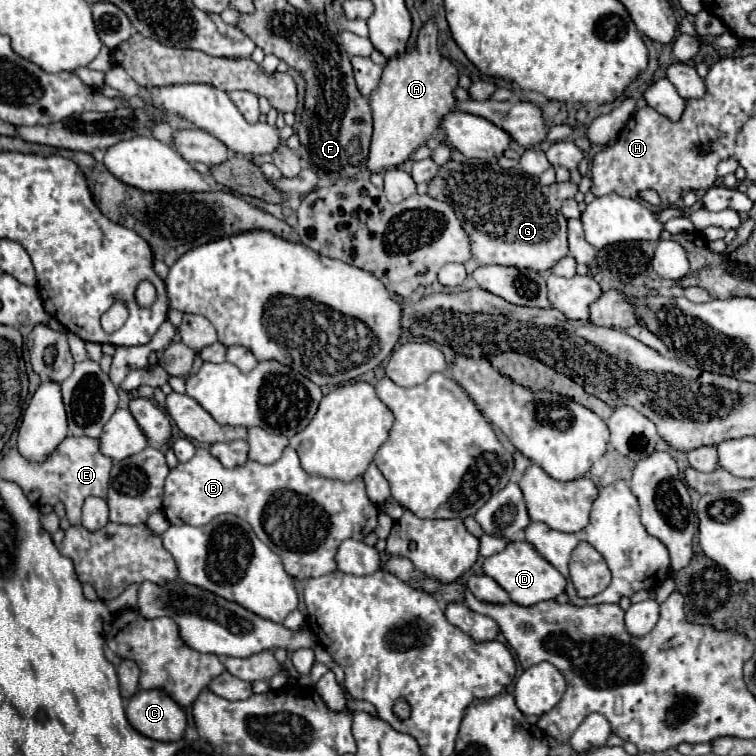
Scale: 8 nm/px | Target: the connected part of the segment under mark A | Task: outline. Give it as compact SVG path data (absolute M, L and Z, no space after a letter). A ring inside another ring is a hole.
M427 18L427 22L423 22L423 26L417 34L415 46L407 54L401 54L399 58L391 58L387 62L387 66L383 68L379 86L369 94L369 106L371 106L373 122L375 122L373 140L371 140L371 148L369 148L369 160L367 160L367 168L371 172L381 172L385 168L395 168L395 166L403 164L419 146L423 146L429 140L429 136L433 132L439 130L439 120L445 114L449 114L455 106L453 90L457 86L457 76L459 76L457 68L447 58L443 58L437 50L435 20Z

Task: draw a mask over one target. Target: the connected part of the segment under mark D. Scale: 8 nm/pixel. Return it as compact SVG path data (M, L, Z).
M525 540L509 542L505 550L485 558L483 574L491 576L511 596L511 602L519 606L533 606L543 600L553 600L557 594L565 590L563 576L535 550L533 544Z

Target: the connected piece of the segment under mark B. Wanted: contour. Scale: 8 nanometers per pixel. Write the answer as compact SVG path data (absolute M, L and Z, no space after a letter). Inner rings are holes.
M289 446L283 450L283 456L273 464L265 466L265 464L247 460L243 466L237 466L237 468L223 468L219 460L215 460L207 452L207 448L197 448L193 460L179 464L175 470L169 472L165 480L163 514L167 516L171 524L191 524L191 526L209 524L219 514L235 514L247 520L253 526L255 534L283 560L289 576L305 580L305 578L319 578L319 576L335 572L337 570L335 554L339 544L347 538L363 540L369 532L373 532L377 526L379 508L371 500L367 500L365 484L361 478L355 478L353 482L343 484L339 480L309 476L301 468L297 452Z

